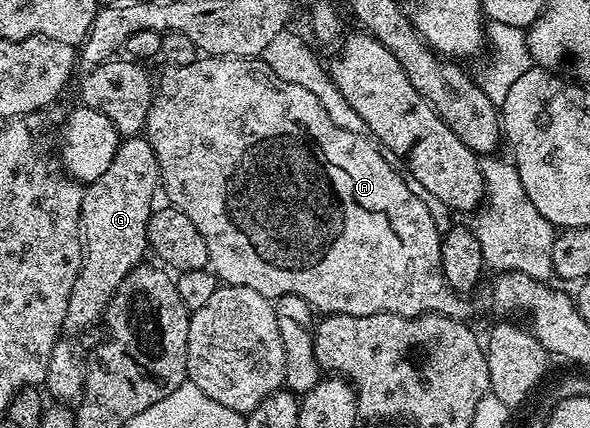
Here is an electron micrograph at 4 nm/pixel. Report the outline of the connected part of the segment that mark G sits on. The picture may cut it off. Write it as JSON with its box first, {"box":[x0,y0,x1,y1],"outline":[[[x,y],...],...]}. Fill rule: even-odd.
{"box":[62,137,161,335],"outline":[[[127,137],[120,142],[117,153],[113,153],[113,161],[109,169],[97,177],[97,181],[86,184],[81,213],[79,214],[79,233],[83,236],[83,264],[77,273],[77,281],[73,281],[73,293],[69,293],[69,305],[63,318],[62,334],[79,335],[86,327],[98,324],[102,320],[113,293],[117,293],[117,285],[125,281],[125,277],[144,262],[143,254],[148,254],[147,226],[151,220],[151,212],[155,199],[155,191],[160,190],[161,180],[157,157],[146,137]]]}

